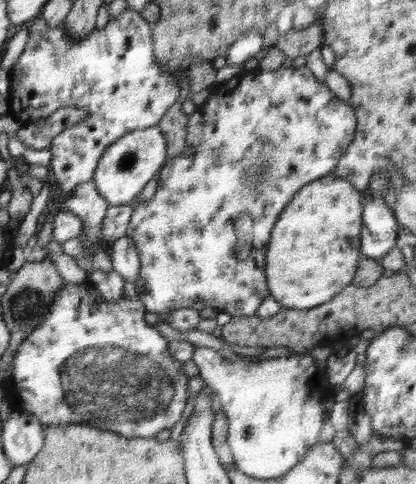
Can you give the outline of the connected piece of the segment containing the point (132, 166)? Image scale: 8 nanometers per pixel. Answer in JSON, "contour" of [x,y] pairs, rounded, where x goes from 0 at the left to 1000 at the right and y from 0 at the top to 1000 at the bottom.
{"contour":[[[377,256],[327,267],[291,283],[248,316],[221,366],[233,395],[267,426],[313,421],[373,366],[401,329],[401,291]]]}

